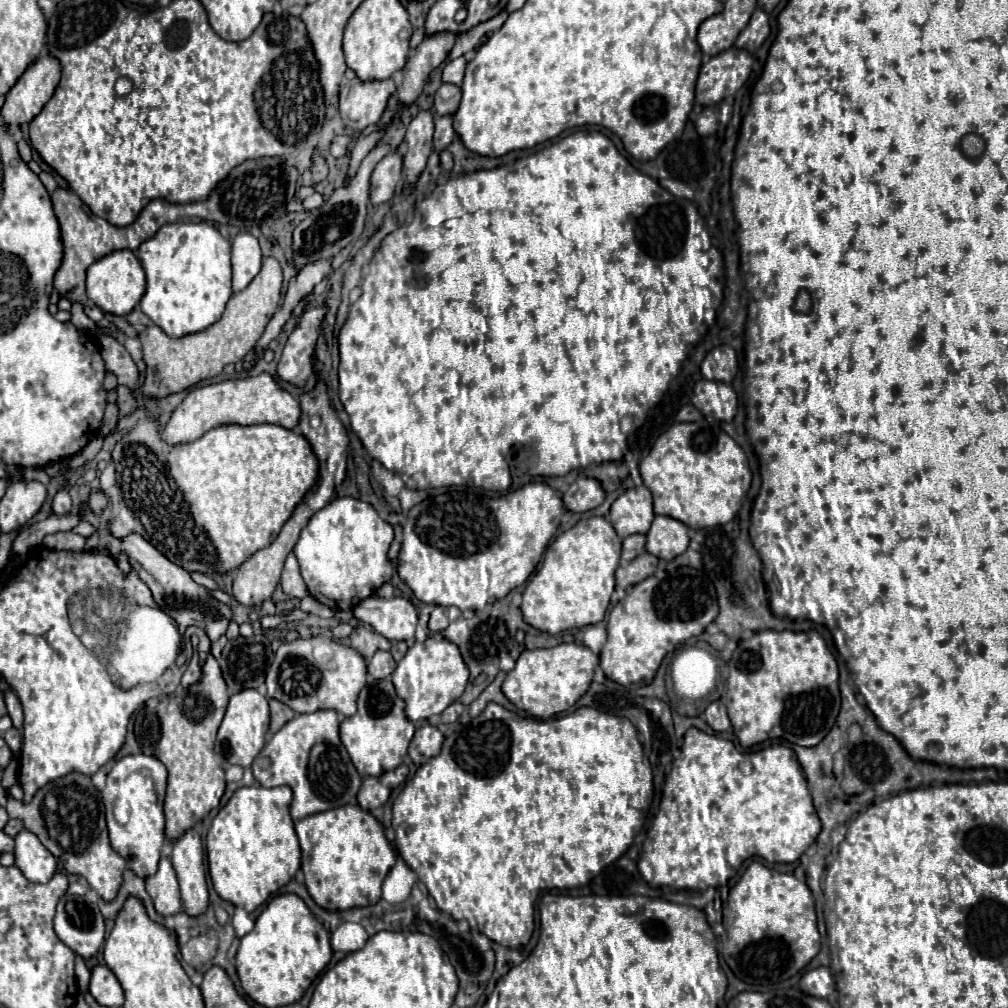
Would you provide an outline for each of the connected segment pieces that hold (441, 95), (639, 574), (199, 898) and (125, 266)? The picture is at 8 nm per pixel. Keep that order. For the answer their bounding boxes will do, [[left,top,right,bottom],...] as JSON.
[[434,84,460,116],[616,552,658,590],[172,830,208,916],[86,250,146,316]]

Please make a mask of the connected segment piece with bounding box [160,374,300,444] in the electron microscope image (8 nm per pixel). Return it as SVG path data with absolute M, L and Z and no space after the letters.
M260 374L242 380L226 380L218 384L208 384L194 388L184 402L172 412L168 424L162 430L162 440L166 444L188 444L204 436L208 430L224 426L224 424L278 424L288 430L298 430L300 406L298 400L290 396L290 392L282 390L270 374Z

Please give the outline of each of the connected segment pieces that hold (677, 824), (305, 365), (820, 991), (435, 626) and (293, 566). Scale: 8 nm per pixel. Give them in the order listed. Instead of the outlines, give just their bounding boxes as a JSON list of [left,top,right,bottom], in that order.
[[638,728,822,911],[278,304,328,386],[800,966,836,998],[428,606,448,632],[280,556,308,598]]

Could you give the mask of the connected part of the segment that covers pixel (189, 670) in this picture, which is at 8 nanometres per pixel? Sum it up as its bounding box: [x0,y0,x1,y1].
[182,636,201,688]

